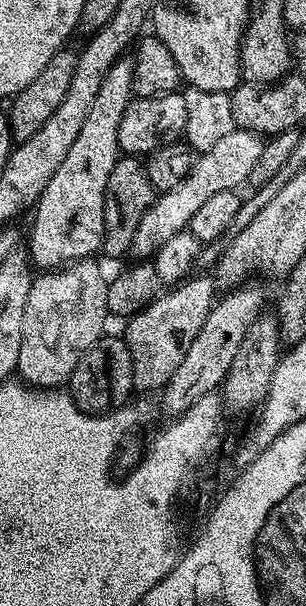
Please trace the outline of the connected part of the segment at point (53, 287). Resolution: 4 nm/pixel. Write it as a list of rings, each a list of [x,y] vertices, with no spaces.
[[[92,258],[68,264],[60,269],[49,269],[34,278],[31,289],[27,293],[27,309],[23,309],[23,329],[19,345],[19,361],[16,374],[30,387],[57,389],[68,384],[73,376],[75,365],[79,365],[79,357],[95,345],[101,336],[106,334],[105,319],[110,318],[107,309],[107,289],[109,279],[101,272],[101,267]]]

